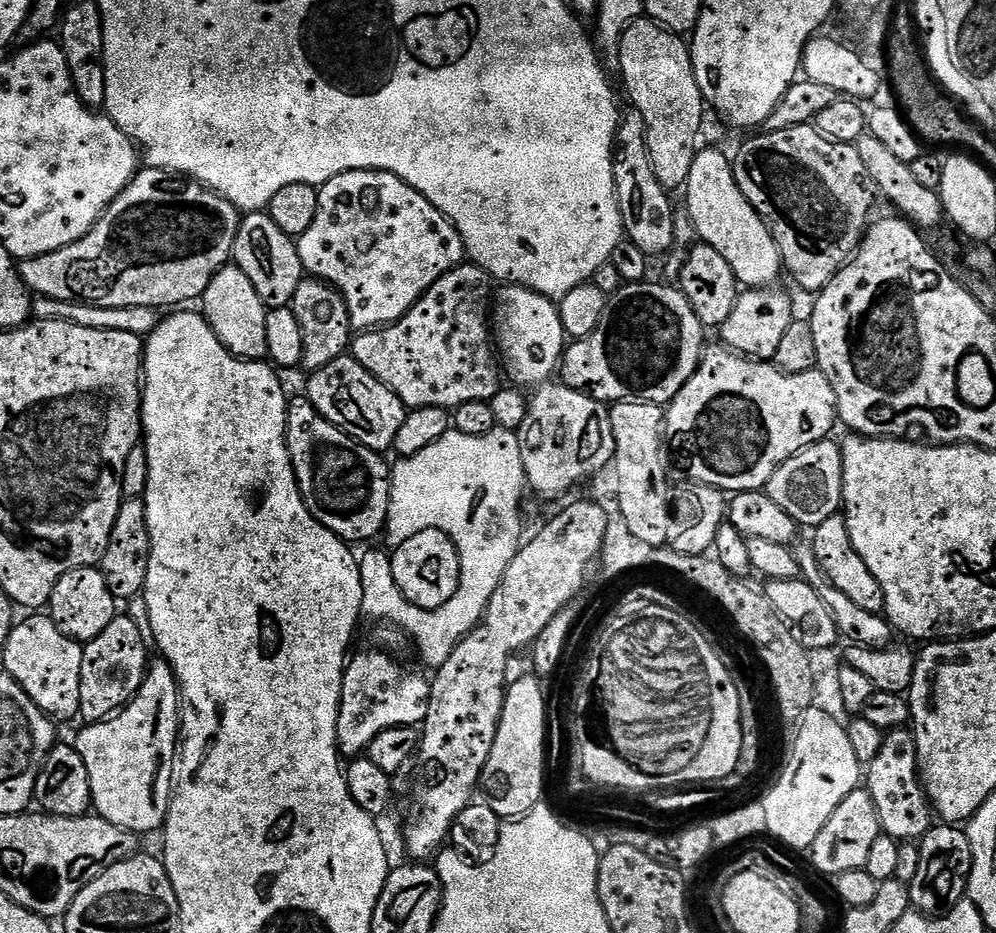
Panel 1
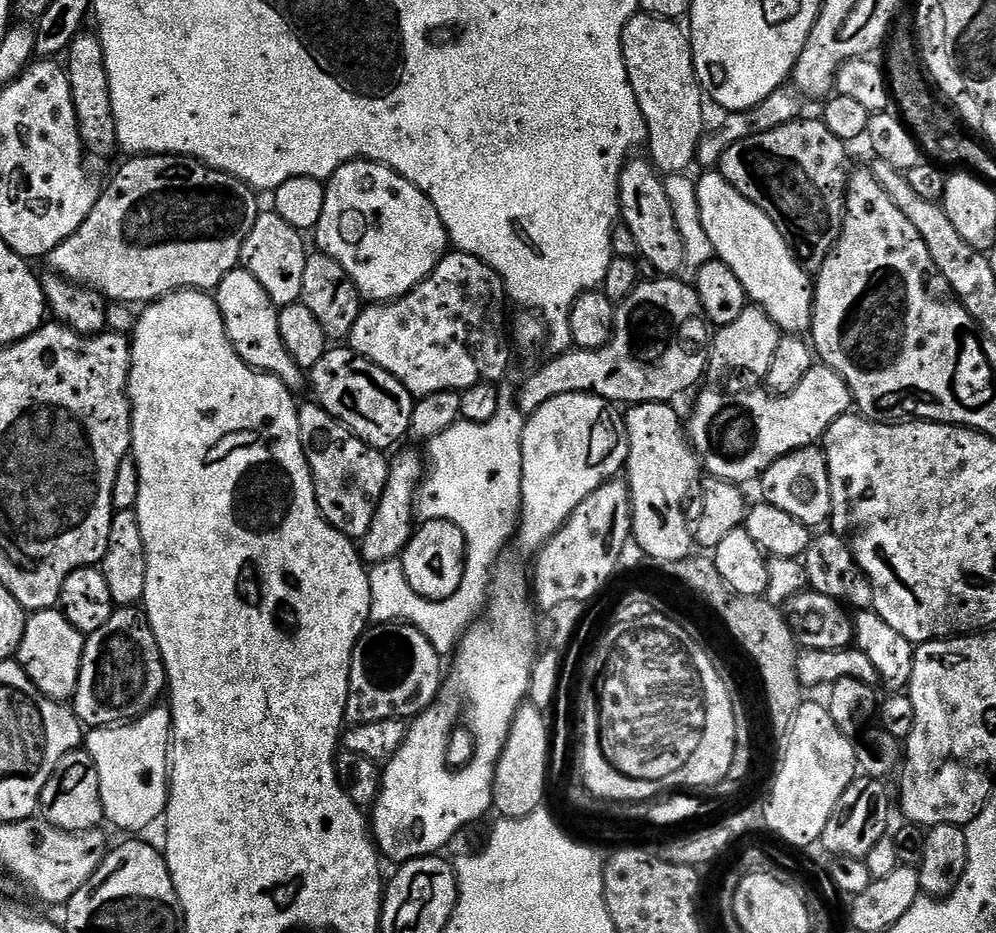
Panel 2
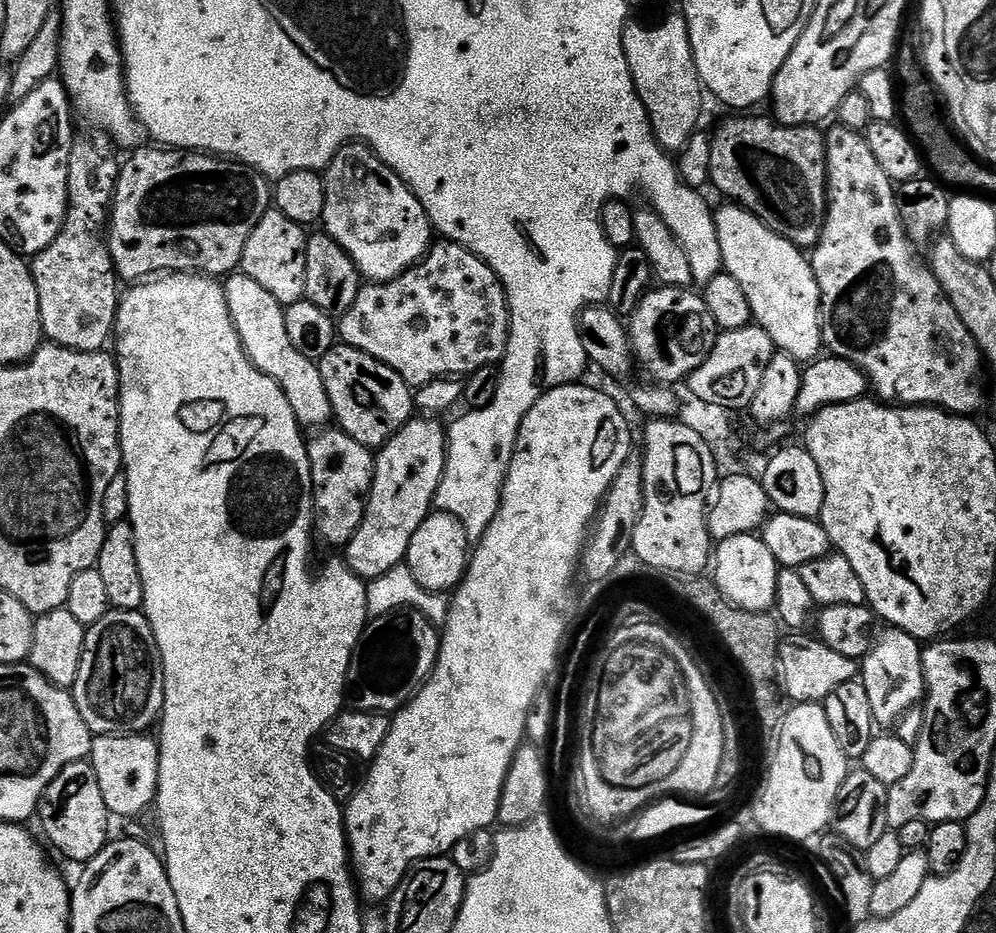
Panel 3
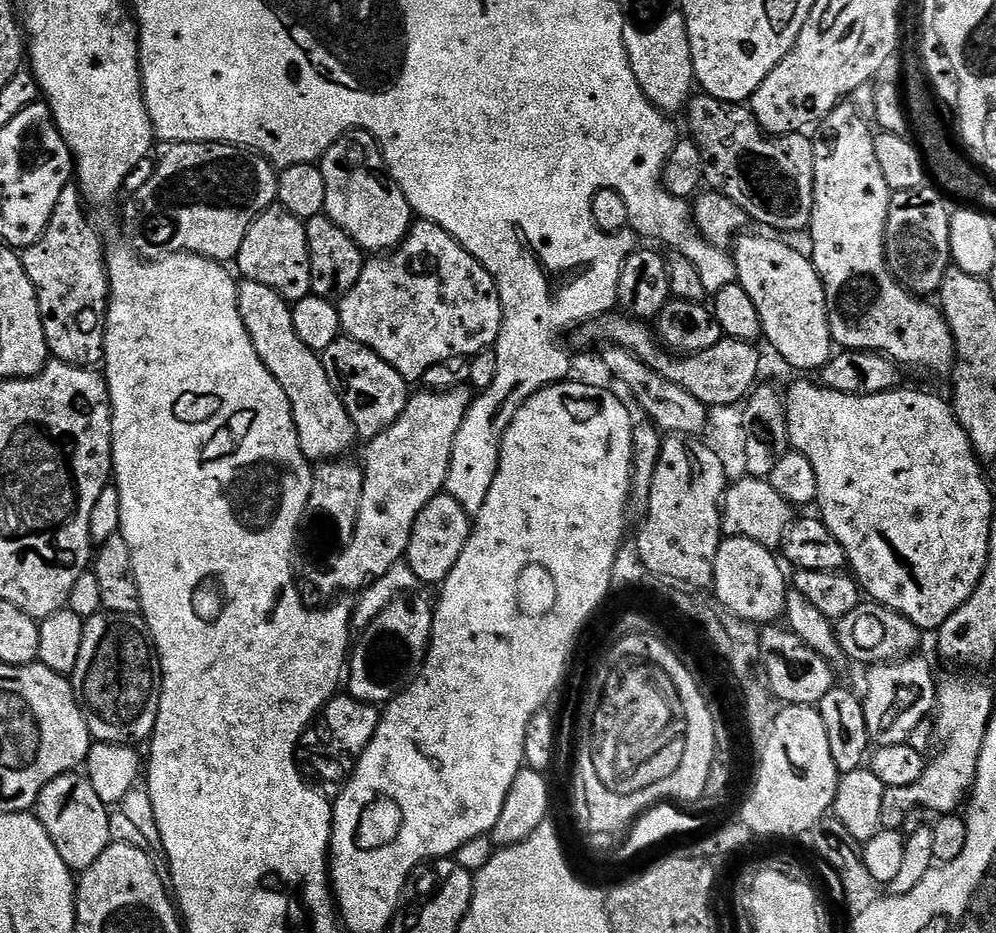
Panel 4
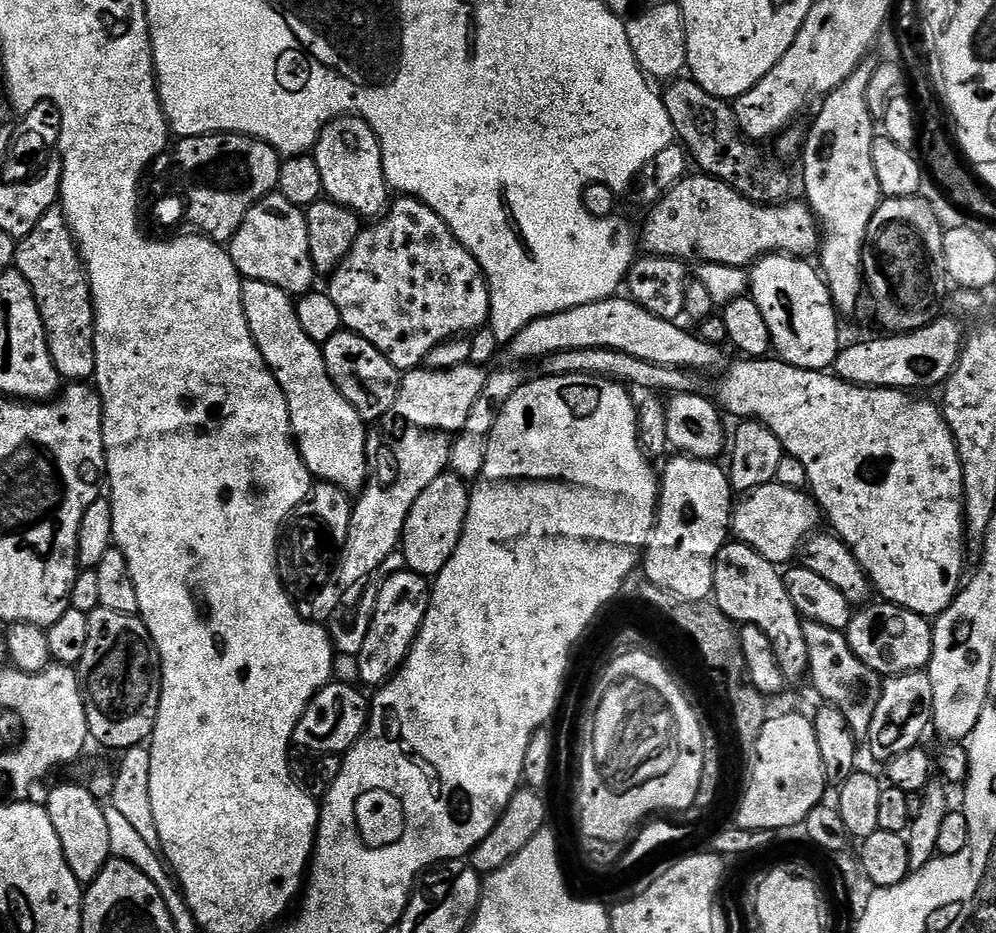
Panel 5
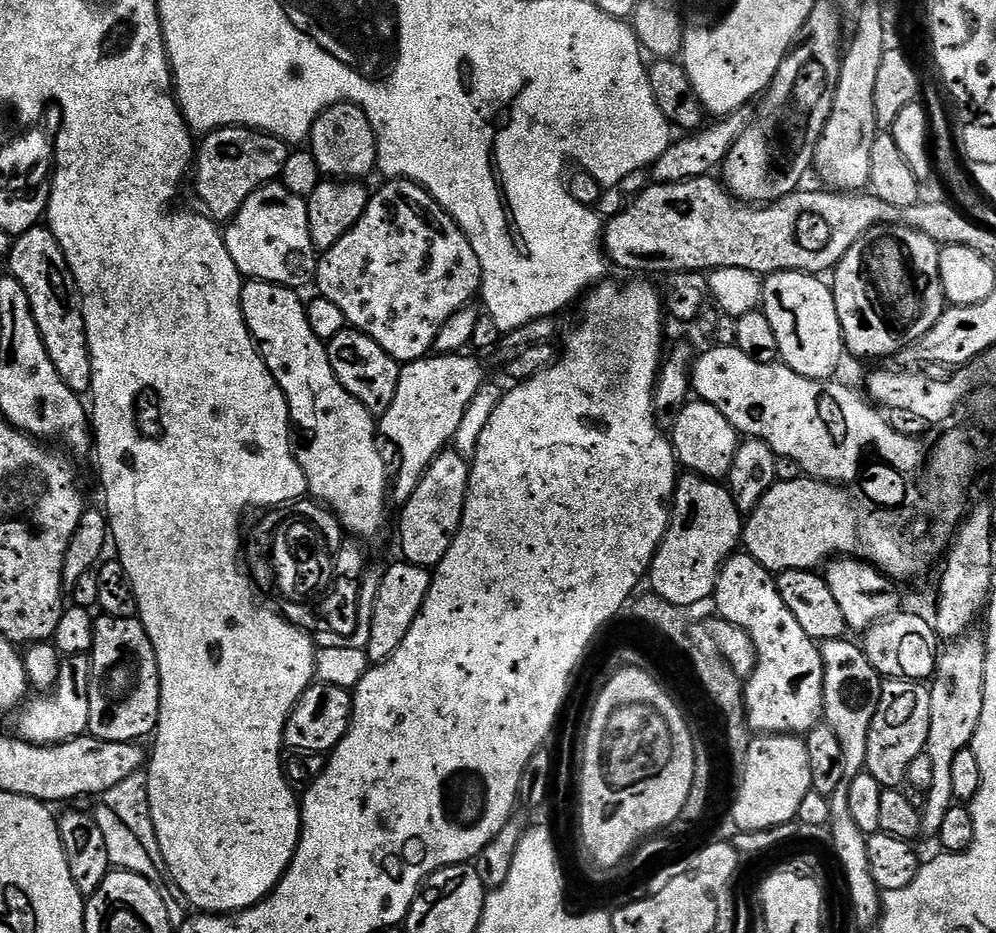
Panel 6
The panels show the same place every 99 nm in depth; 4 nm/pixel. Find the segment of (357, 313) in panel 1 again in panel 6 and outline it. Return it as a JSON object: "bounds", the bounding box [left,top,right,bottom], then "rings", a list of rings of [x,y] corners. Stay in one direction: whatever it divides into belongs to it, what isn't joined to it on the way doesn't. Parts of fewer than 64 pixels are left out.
{"bounds":[310,102,376,178],"rings":[[[347,102],[342,104],[332,104],[327,110],[325,110],[325,112],[323,112],[322,115],[316,119],[314,126],[312,127],[310,150],[318,162],[321,173],[328,178],[364,178],[364,175],[366,175],[368,171],[373,171],[373,169],[376,168],[376,135],[370,126],[370,118],[366,118],[366,114],[360,109],[359,106],[357,106],[357,104],[349,104]]]}

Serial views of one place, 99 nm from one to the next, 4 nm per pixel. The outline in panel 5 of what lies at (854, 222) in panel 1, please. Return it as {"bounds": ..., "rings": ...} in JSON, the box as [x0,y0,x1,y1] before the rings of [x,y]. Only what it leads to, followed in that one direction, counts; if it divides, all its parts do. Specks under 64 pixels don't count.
{"bounds":[663,78,792,204],"rings":[[[676,78],[663,89],[666,114],[670,114],[670,122],[676,131],[676,140],[686,149],[699,171],[706,176],[713,176],[716,180],[726,182],[738,194],[742,194],[748,200],[756,204],[779,204],[789,199],[788,191],[792,188],[792,180],[788,172],[779,164],[781,161],[764,160],[755,143],[749,142],[742,135],[740,127],[736,125],[736,114],[733,105],[727,100],[720,100],[710,95],[702,86],[698,86],[691,78]]]}

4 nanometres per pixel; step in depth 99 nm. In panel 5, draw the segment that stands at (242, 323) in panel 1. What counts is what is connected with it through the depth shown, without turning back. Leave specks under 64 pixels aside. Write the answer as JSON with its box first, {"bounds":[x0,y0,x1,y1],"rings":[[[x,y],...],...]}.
{"bounds":[242,280,368,494],"rings":[[[244,280],[242,302],[250,334],[284,391],[292,434],[309,474],[317,481],[356,494],[368,483],[368,434],[366,422],[342,398],[326,370],[324,350],[302,330],[293,297],[278,286],[261,280]]]}

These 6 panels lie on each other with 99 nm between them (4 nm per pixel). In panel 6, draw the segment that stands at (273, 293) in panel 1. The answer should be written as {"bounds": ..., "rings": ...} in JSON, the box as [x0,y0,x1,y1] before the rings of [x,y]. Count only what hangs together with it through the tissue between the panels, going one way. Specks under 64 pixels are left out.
{"bounds":[224,182,318,290],"rings":[[[282,182],[263,184],[254,194],[250,194],[250,198],[246,198],[246,202],[242,202],[242,210],[238,210],[238,214],[233,216],[227,225],[224,241],[241,277],[248,280],[265,280],[271,284],[282,284],[286,288],[297,290],[303,289],[303,284],[313,283],[318,253],[310,238],[308,201],[305,197],[291,192]]]}

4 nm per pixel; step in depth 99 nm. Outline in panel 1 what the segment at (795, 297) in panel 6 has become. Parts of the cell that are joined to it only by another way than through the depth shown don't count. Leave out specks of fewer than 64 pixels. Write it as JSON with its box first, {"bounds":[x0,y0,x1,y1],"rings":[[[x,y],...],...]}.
{"bounds":[686,147,782,288],"rings":[[[701,147],[694,158],[694,166],[690,166],[687,192],[686,211],[696,227],[696,236],[730,262],[730,270],[734,270],[741,285],[760,288],[779,281],[776,279],[782,276],[782,265],[778,246],[764,217],[742,194],[729,157],[724,157],[716,148]]]}

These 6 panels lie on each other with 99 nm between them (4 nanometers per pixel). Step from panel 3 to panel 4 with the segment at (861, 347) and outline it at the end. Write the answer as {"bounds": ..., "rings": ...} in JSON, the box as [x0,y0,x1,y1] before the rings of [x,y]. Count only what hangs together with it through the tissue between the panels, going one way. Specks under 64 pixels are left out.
{"bounds":[810,102,956,373],"rings":[[[851,102],[840,104],[815,125],[810,139],[814,146],[814,210],[810,259],[824,283],[828,303],[828,325],[833,345],[854,352],[879,352],[897,365],[947,373],[956,358],[956,343],[943,311],[935,303],[917,298],[888,269],[884,235],[893,190],[882,178],[874,155],[874,132]]]}

